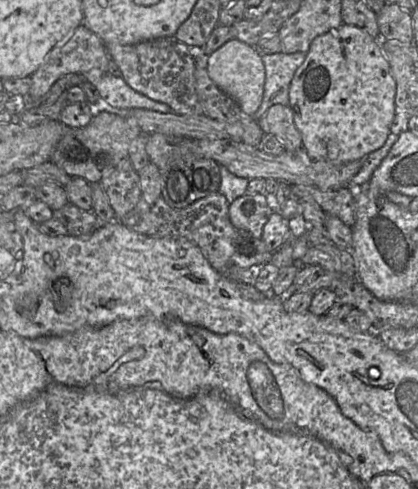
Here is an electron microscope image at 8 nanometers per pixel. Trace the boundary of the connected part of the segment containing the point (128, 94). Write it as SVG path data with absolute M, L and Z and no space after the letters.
M99 69L71 76L71 85L87 81L98 90L103 102L121 110L148 109L160 113L173 113L170 106L135 91L122 77L115 77Z

